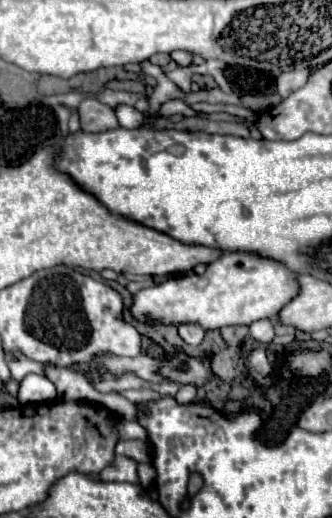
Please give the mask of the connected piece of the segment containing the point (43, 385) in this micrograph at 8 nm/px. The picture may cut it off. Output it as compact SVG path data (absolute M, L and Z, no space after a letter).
M28 374L20 382L20 404L52 404L56 400L54 384L42 374Z

